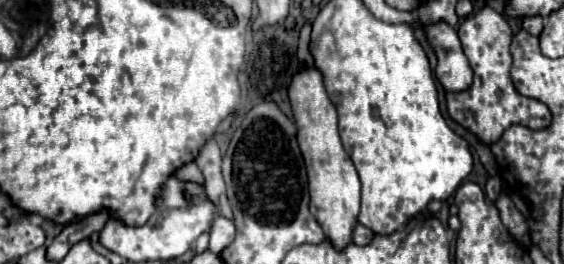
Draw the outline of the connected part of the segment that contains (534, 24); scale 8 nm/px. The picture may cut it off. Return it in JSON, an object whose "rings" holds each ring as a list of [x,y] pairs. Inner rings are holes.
{"rings":[[[532,16],[532,18],[524,18],[524,30],[530,32],[532,36],[540,36],[542,34],[542,28],[544,28],[544,18],[540,16]]]}

